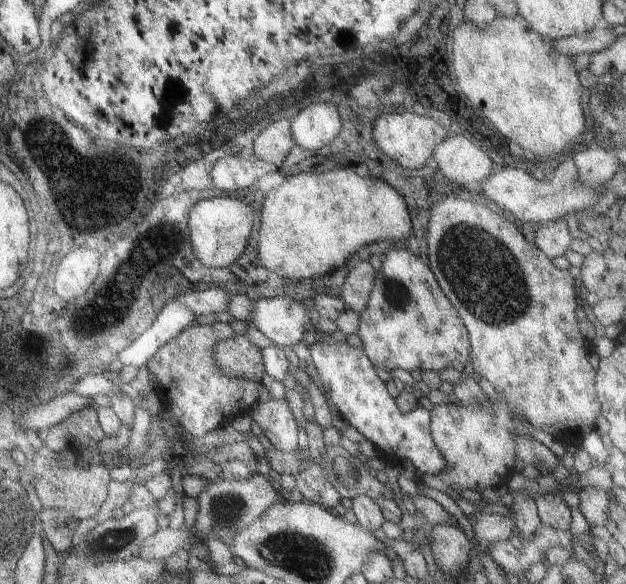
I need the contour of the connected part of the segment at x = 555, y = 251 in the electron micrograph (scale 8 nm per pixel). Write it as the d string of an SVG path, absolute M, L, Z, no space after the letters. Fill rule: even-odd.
M557 217L554 221L538 224L533 231L533 245L550 260L563 255L569 249L572 240L565 220L567 217Z

